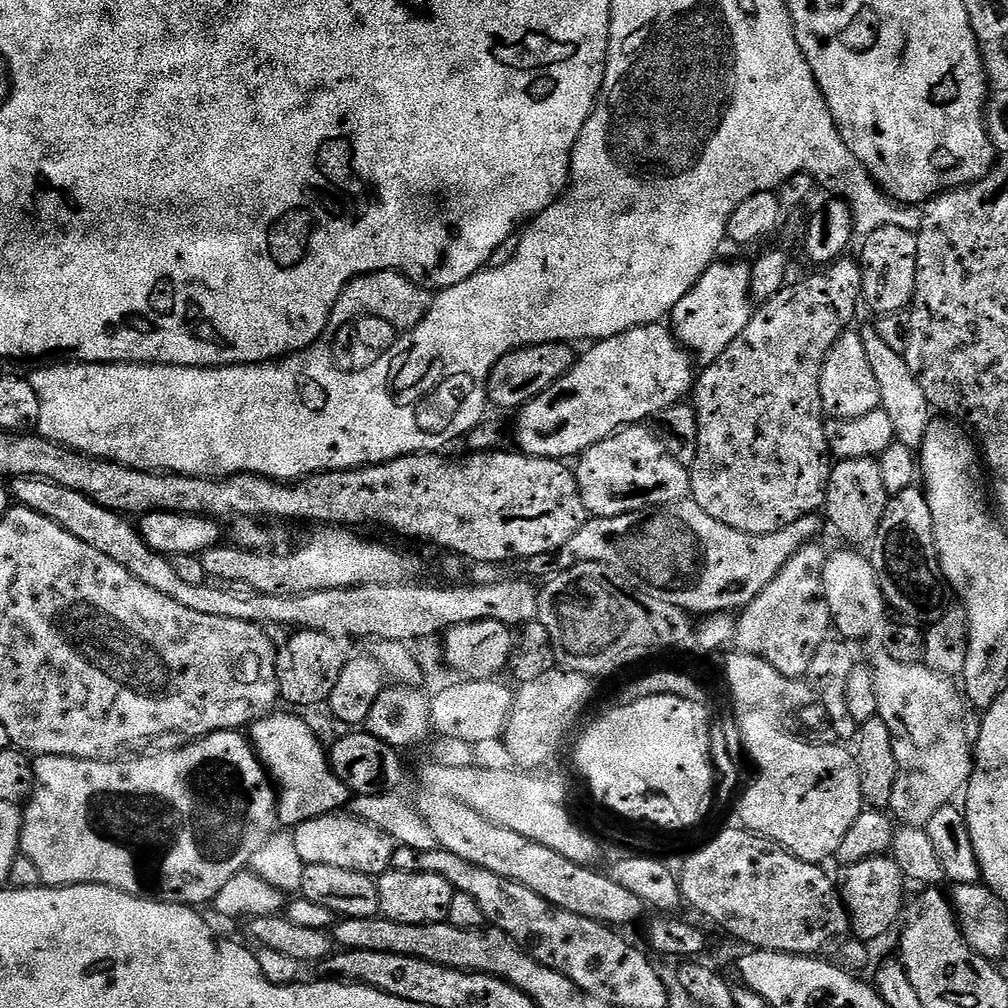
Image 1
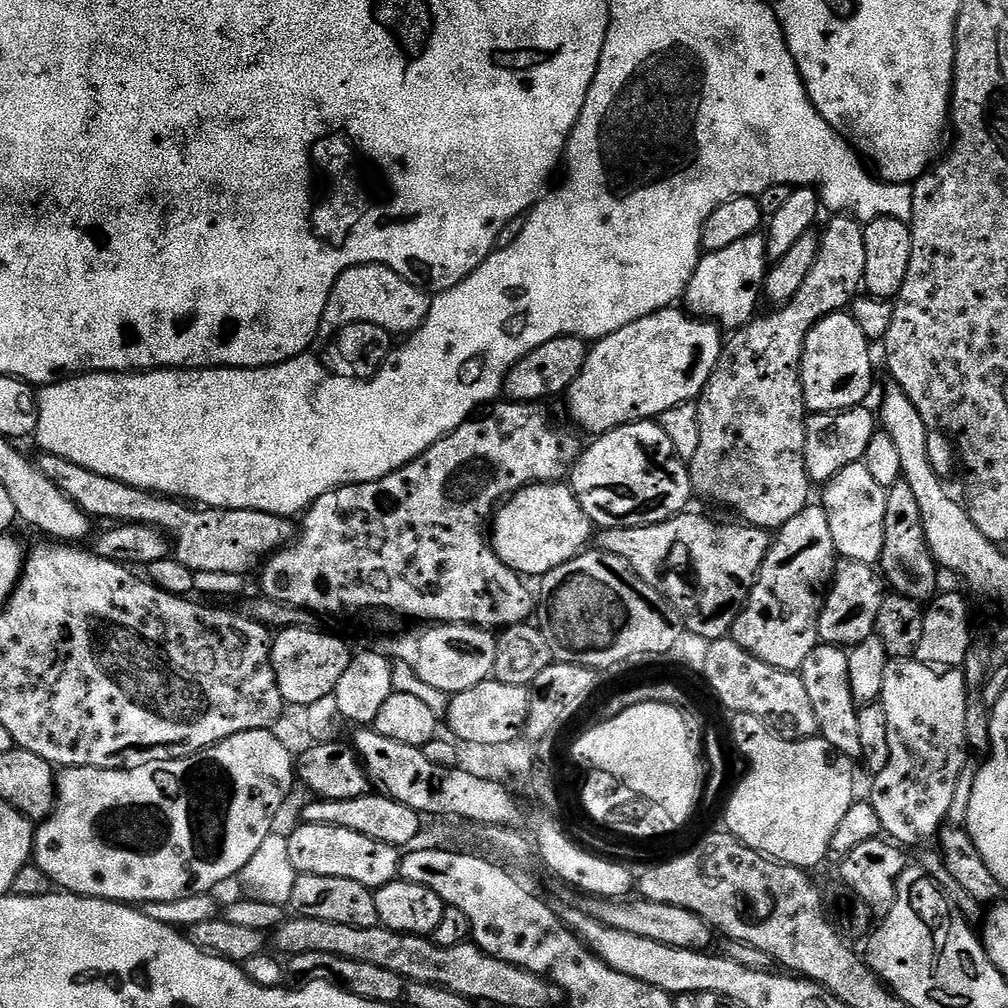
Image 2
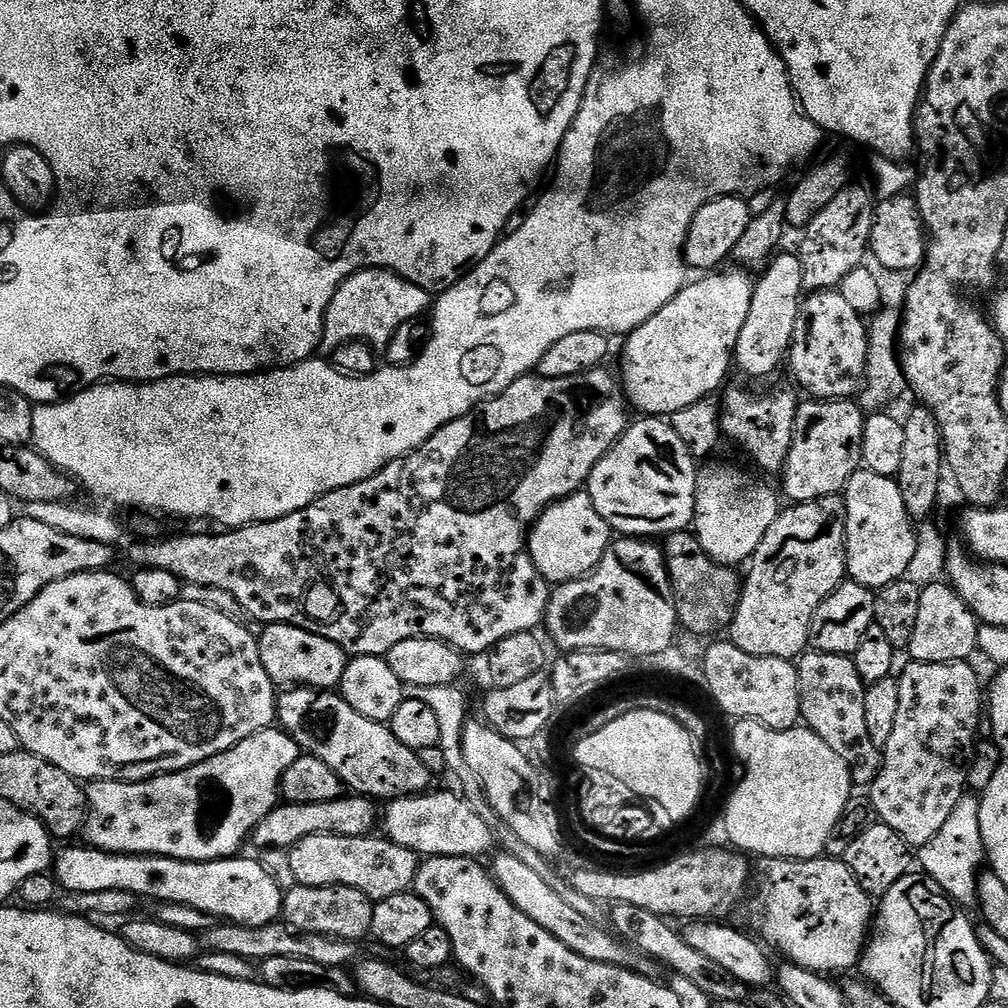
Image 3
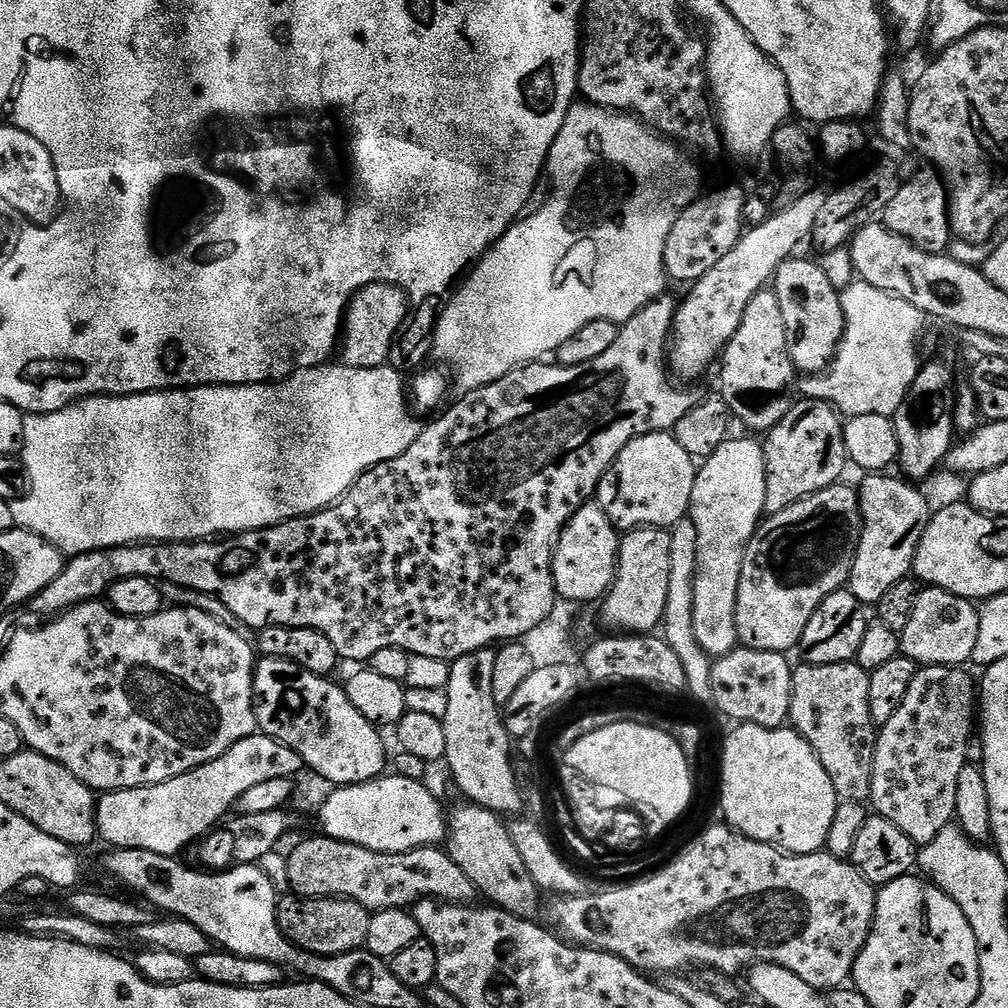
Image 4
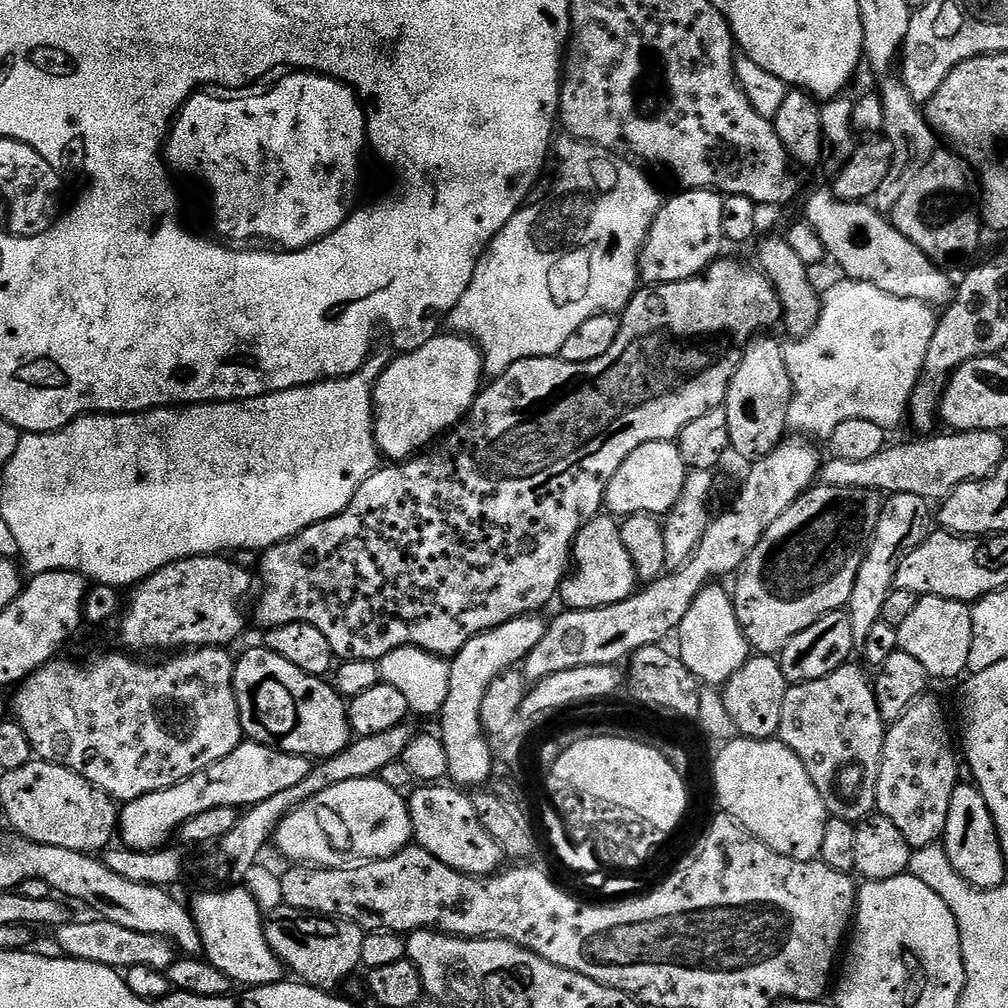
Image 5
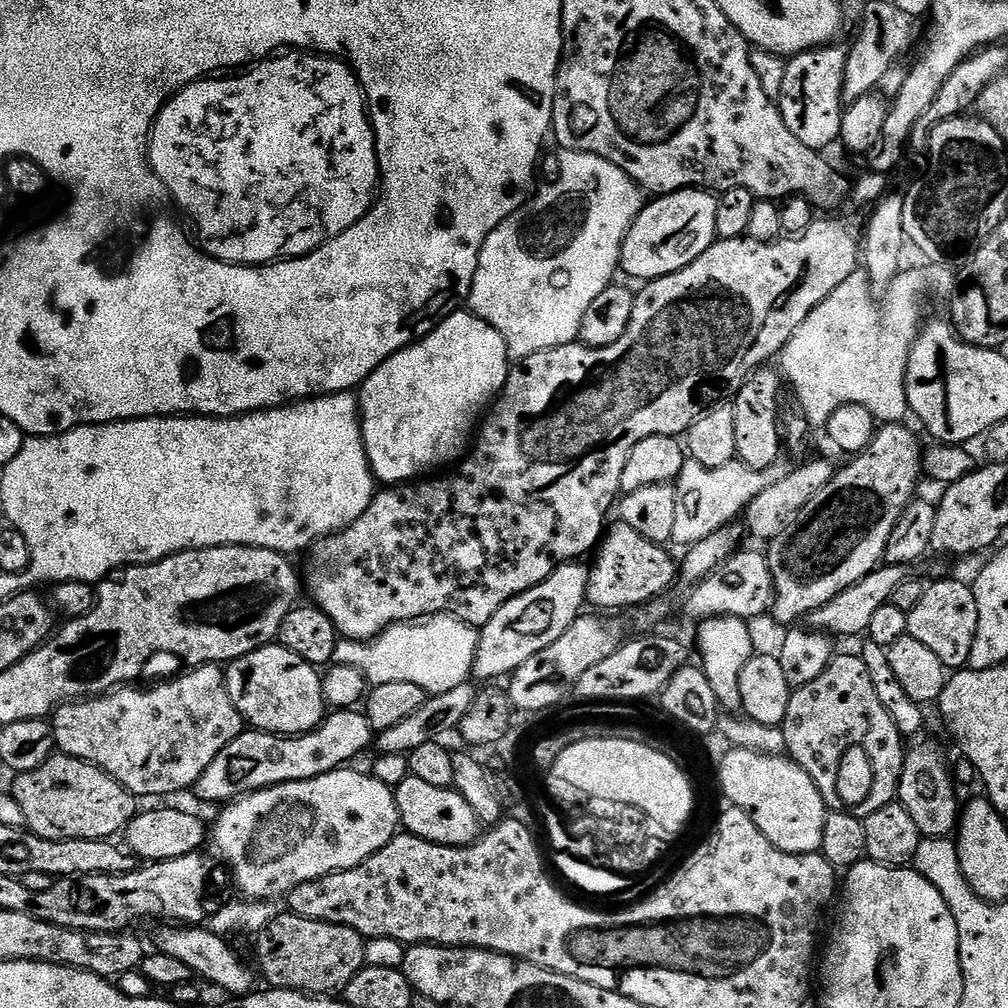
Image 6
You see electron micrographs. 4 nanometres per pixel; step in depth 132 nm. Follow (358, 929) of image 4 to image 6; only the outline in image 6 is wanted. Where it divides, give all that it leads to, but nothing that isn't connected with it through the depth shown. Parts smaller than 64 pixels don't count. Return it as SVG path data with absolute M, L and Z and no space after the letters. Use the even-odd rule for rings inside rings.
M277 914L272 921L270 921L269 924L267 924L264 929L258 935L255 937L256 940L256 964L255 967L258 969L260 967L260 972L262 975L264 975L264 980L266 983L265 985L271 986L272 988L285 988L286 990L290 990L291 992L303 992L309 996L318 996L321 998L327 997L329 994L336 994L339 993L349 982L350 978L354 978L354 974L358 974L361 970L364 969L365 962L364 962L364 946L366 943L365 937L362 937L358 934L358 930L354 930L350 926L342 926L341 924L331 924L330 922L318 922L317 920L311 920L310 918L302 918L301 916L293 916L291 914Z

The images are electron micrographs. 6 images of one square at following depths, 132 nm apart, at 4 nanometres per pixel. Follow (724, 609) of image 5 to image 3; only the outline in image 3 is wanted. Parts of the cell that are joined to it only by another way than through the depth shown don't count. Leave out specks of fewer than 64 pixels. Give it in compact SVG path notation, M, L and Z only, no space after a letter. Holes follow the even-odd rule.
M732 464L701 467L696 477L696 519L694 535L700 551L715 564L740 566L751 561L766 530L774 526L782 511L781 497L755 471L735 468Z

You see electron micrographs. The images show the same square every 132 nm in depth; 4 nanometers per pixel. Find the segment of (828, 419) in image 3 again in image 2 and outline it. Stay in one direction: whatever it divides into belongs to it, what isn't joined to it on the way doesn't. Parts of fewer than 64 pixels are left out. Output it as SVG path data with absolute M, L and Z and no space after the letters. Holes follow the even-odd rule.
M868 406L847 408L845 412L812 414L805 419L806 426L806 470L813 485L823 486L846 466L861 463L866 457L866 446L878 431L878 420Z

